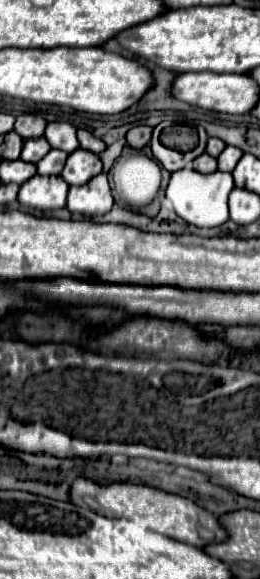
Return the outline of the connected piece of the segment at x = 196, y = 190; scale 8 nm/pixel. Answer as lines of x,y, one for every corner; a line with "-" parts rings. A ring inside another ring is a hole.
185,167
171,175
165,197
171,201
175,213
181,219
185,219
187,223
191,223
195,227
219,227
229,219
227,197
233,187
235,185
233,185
231,173
225,173
225,171
199,173
199,171
193,171
191,167

